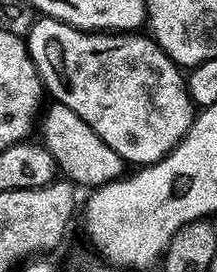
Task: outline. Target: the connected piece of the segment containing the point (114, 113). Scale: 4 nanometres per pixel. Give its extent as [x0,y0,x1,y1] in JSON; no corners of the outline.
[25,16,197,167]

